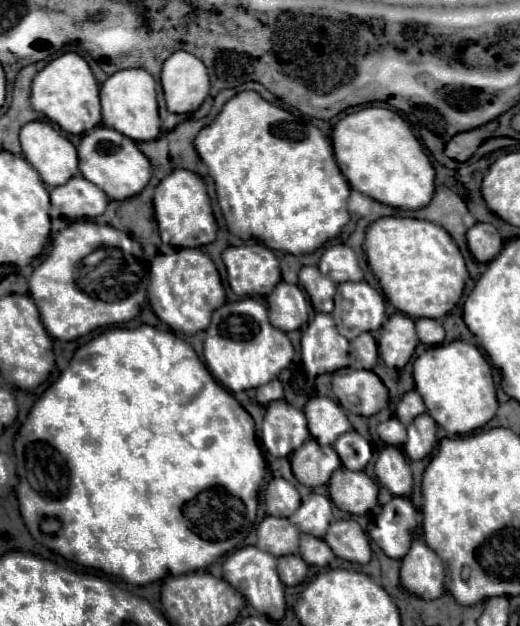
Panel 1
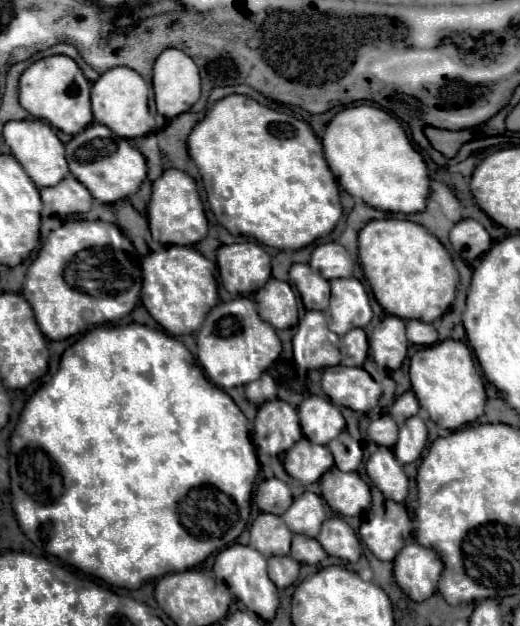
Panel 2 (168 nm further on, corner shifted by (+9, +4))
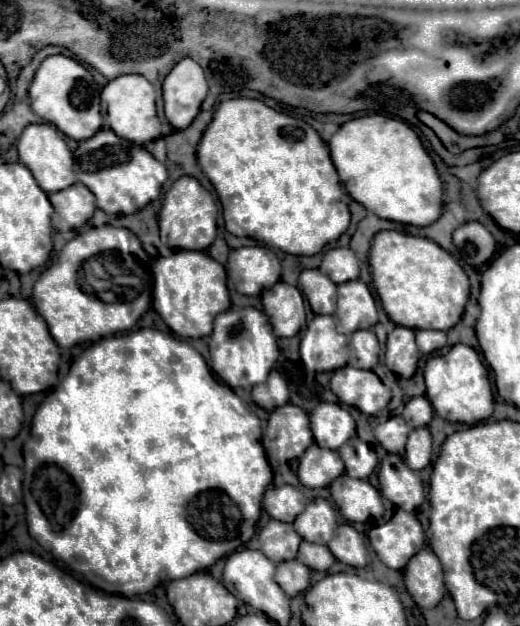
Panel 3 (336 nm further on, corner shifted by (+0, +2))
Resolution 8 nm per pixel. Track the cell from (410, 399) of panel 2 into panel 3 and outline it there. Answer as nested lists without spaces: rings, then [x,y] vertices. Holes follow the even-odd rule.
[[[417,396],[411,398],[405,404],[405,412],[403,412],[403,420],[411,426],[411,428],[423,428],[431,422],[433,418],[433,406],[425,396]]]

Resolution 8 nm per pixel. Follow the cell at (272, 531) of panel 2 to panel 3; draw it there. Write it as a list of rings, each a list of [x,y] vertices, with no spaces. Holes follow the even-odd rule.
[[[271,520],[259,532],[259,542],[261,542],[261,552],[267,554],[267,558],[271,558],[271,562],[279,564],[283,560],[295,560],[301,538],[295,532],[293,524]]]

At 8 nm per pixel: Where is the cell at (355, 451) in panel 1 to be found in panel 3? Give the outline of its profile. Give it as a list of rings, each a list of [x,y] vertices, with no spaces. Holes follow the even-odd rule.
[[[357,436],[351,438],[351,442],[345,442],[339,448],[339,454],[345,462],[345,472],[351,478],[369,478],[369,474],[377,466],[375,452],[365,442],[361,442]]]

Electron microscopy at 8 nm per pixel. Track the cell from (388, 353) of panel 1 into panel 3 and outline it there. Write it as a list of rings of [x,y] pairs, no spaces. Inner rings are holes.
[[[395,326],[387,336],[385,366],[399,378],[411,378],[417,372],[419,350],[415,344],[415,330],[405,326]]]

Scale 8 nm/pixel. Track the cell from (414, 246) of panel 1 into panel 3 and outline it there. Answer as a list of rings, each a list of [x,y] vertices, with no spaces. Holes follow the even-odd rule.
[[[383,230],[373,238],[369,264],[383,310],[397,326],[447,332],[461,320],[469,298],[469,278],[457,260],[433,240],[407,236],[397,230]]]

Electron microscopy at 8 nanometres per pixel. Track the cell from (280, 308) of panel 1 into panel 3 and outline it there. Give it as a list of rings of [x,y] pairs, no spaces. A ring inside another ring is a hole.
[[[277,282],[271,290],[263,292],[261,302],[277,338],[299,334],[301,326],[305,324],[305,306],[301,292],[295,286]]]

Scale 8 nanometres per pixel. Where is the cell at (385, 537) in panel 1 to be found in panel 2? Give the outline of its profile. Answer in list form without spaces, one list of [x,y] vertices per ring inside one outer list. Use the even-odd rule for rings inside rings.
[[[386,502],[384,516],[374,516],[360,526],[360,540],[380,560],[394,560],[398,550],[410,540],[412,522],[404,504]]]

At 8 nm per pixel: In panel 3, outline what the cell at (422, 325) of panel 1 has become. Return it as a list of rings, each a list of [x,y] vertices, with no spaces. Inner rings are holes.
[[[417,330],[417,346],[423,354],[431,354],[435,350],[441,350],[447,346],[445,332],[439,330]]]

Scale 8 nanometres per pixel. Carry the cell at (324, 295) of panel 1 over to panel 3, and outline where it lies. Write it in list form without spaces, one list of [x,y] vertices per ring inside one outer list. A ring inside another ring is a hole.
[[[303,270],[299,284],[315,314],[333,314],[337,302],[337,286],[319,270]]]

